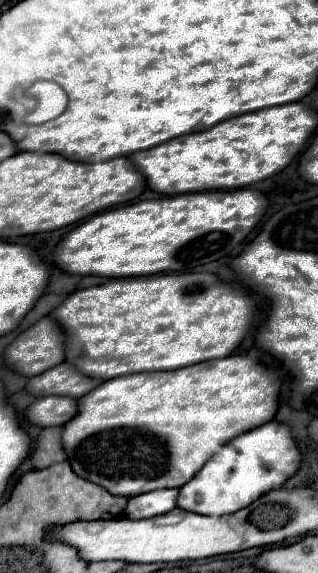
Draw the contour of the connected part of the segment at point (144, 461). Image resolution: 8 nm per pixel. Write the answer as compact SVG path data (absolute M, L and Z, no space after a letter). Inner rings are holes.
M231 355L223 359L213 359L213 361L203 361L195 363L189 367L181 367L175 371L155 371L155 373L133 373L133 375L123 375L115 377L109 381L103 381L95 391L87 393L85 397L79 399L79 415L71 419L71 423L65 425L63 431L63 445L65 451L69 453L69 463L73 471L97 485L103 485L107 491L113 495L125 495L125 497L135 497L139 493L155 491L155 489L165 489L165 487L183 487L187 481L193 479L193 475L203 467L203 463L227 441L231 441L235 435L255 429L267 421L271 421L279 409L279 395L281 395L281 379L277 373L273 373L269 367L259 363L257 359L251 359L247 355Z

